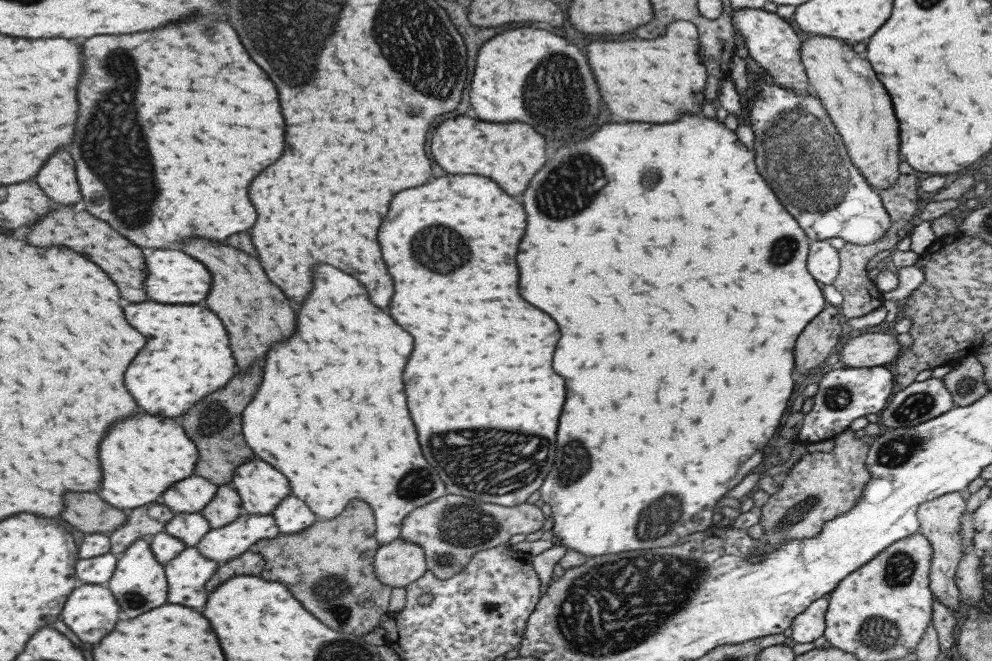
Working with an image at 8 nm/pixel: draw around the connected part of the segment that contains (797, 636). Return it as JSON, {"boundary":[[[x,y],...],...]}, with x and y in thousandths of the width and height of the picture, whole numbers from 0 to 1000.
{"boundary":[[[833,905],[822,908],[808,929],[799,935],[798,968],[806,974],[821,971],[832,958],[832,929],[836,915]]]}

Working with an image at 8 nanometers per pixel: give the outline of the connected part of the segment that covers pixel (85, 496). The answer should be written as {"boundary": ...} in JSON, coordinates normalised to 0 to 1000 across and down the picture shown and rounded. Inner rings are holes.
{"boundary":[[[71,744],[67,747],[67,772],[63,784],[76,800],[88,808],[111,808],[127,790],[129,776],[113,769],[101,750],[91,744]]]}

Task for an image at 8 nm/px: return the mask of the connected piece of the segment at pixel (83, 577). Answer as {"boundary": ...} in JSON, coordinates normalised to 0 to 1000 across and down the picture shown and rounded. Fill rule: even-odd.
{"boundary":[[[112,835],[95,844],[80,846],[79,853],[76,853],[76,870],[83,884],[105,887],[113,874],[118,850],[119,841]]]}

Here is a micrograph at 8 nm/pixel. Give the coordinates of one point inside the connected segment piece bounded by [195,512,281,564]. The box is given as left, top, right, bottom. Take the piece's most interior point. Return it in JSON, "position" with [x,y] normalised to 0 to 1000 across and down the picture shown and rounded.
{"position":[225,823]}

